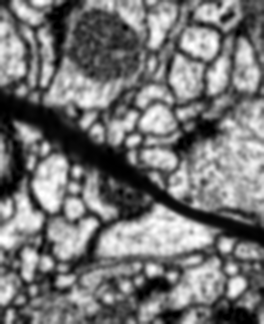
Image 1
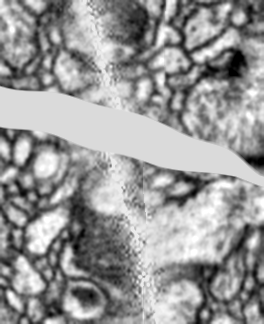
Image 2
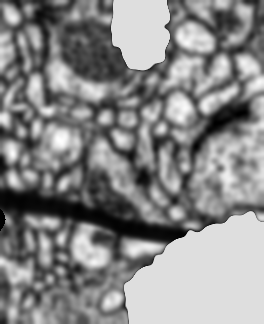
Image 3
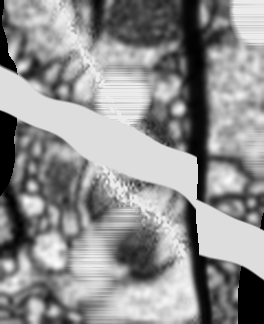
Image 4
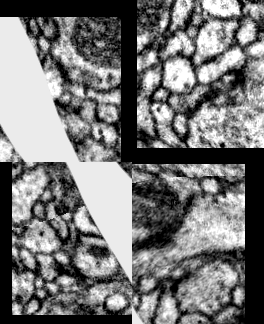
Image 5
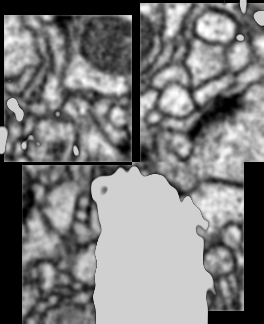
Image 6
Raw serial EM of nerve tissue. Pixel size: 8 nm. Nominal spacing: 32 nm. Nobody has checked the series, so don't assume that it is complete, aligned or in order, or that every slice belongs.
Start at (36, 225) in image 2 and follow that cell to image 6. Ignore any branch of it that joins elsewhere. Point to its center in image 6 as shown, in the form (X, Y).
(59, 210)

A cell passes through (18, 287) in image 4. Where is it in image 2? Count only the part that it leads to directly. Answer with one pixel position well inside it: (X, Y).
(29, 283)

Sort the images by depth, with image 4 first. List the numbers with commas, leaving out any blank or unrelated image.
4, 1, 6, 3, 5, 2

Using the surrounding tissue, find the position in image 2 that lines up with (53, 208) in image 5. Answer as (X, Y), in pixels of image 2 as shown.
(69, 247)

